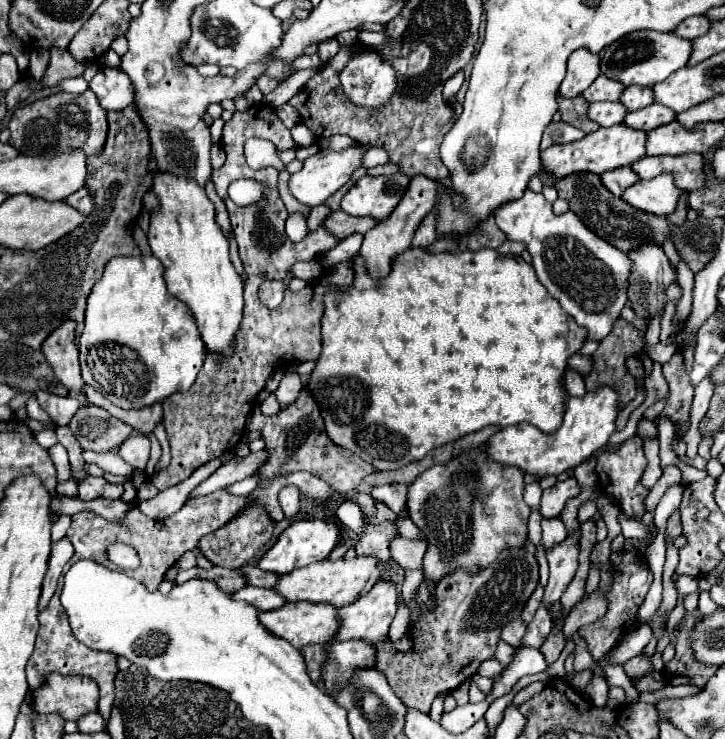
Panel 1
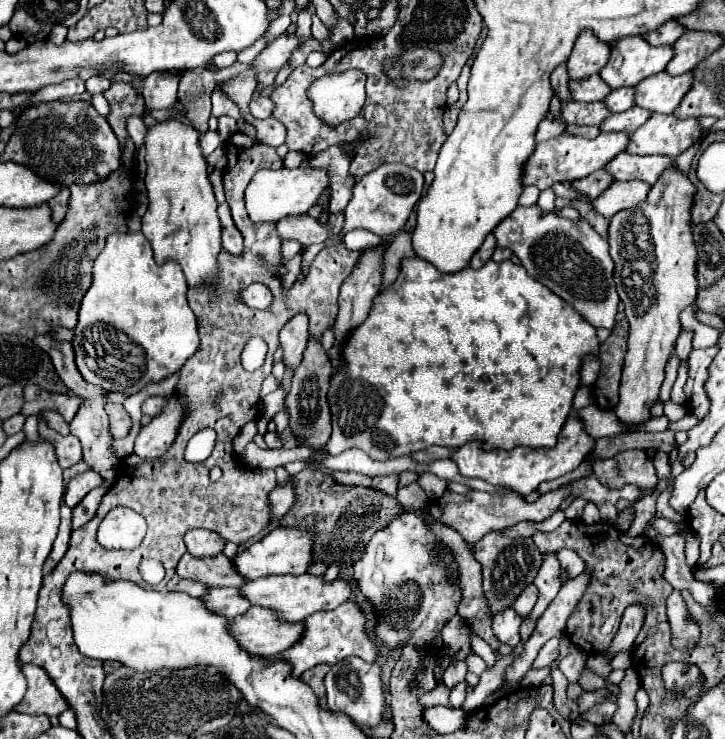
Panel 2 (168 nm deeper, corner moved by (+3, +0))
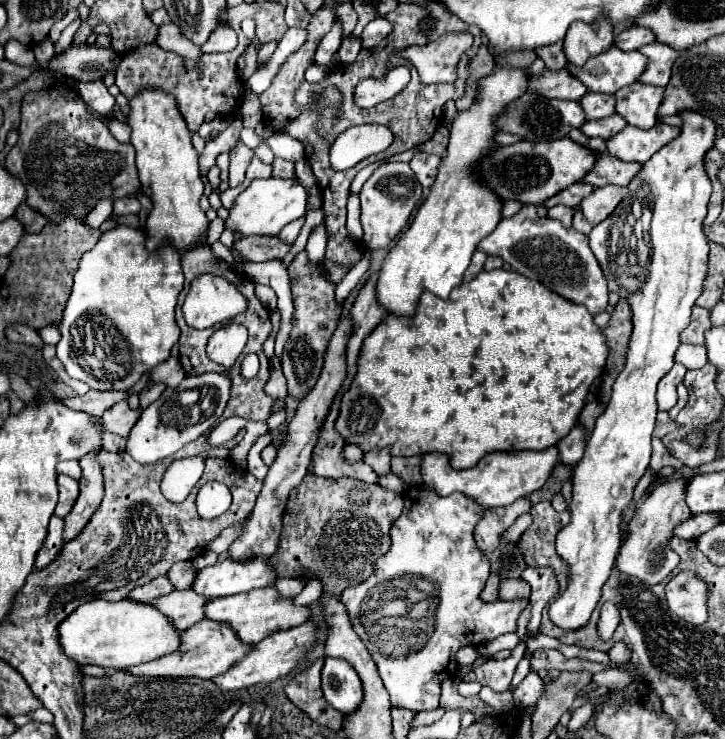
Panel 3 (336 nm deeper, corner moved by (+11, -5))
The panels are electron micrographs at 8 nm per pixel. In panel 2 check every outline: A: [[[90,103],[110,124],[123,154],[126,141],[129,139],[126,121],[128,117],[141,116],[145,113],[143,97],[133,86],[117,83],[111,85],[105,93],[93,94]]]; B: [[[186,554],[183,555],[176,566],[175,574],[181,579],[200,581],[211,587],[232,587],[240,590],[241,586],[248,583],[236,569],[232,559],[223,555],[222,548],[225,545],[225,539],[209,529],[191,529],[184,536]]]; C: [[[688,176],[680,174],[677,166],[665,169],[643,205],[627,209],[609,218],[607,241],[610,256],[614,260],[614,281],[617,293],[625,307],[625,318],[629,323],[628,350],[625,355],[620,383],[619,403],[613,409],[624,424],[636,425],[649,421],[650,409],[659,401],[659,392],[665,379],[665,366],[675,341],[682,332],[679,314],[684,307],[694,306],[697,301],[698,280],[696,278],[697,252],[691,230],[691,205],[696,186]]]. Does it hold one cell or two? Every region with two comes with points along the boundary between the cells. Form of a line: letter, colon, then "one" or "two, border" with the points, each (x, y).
A: two, border (103, 93), (109, 106), (107, 117)
B: two, border (187, 552), (199, 557), (210, 556), (217, 552), (220, 553)
C: one

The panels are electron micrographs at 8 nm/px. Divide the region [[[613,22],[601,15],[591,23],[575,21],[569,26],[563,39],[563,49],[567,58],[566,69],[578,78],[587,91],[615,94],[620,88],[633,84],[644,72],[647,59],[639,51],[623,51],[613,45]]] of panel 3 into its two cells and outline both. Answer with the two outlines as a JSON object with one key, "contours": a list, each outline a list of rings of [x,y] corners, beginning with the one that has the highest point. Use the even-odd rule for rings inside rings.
{"contours":[[[[601,15],[591,23],[575,21],[563,39],[567,63],[583,66],[586,59],[602,54],[613,45],[613,22]]],[[[612,45],[609,50],[605,50],[602,54],[598,54],[586,59],[583,66],[575,66],[566,63],[566,69],[574,78],[578,78],[586,87],[587,91],[615,94],[620,88],[633,84],[644,72],[647,59],[639,51],[623,51],[617,46]]]]}

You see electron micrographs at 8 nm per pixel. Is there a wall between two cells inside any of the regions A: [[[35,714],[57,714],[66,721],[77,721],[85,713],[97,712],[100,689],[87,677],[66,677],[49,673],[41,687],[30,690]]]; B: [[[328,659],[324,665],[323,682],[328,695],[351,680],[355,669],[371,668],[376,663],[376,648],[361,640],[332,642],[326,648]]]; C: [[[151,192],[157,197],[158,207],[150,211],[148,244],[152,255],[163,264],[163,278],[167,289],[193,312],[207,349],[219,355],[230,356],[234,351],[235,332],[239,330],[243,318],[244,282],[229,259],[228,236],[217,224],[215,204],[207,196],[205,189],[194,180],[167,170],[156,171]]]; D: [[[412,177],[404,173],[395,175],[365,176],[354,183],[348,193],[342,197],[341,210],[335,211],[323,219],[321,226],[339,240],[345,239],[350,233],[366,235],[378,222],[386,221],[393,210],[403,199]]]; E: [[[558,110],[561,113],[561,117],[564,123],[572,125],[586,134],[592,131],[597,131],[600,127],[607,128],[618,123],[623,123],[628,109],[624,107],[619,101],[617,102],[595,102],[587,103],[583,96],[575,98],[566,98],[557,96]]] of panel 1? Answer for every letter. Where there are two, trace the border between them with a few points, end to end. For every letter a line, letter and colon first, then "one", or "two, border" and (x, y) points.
A: one
B: one
C: one
D: two, border (341, 210), (353, 216), (371, 216), (377, 222)
E: two, border (589, 103), (586, 114), (600, 126)

